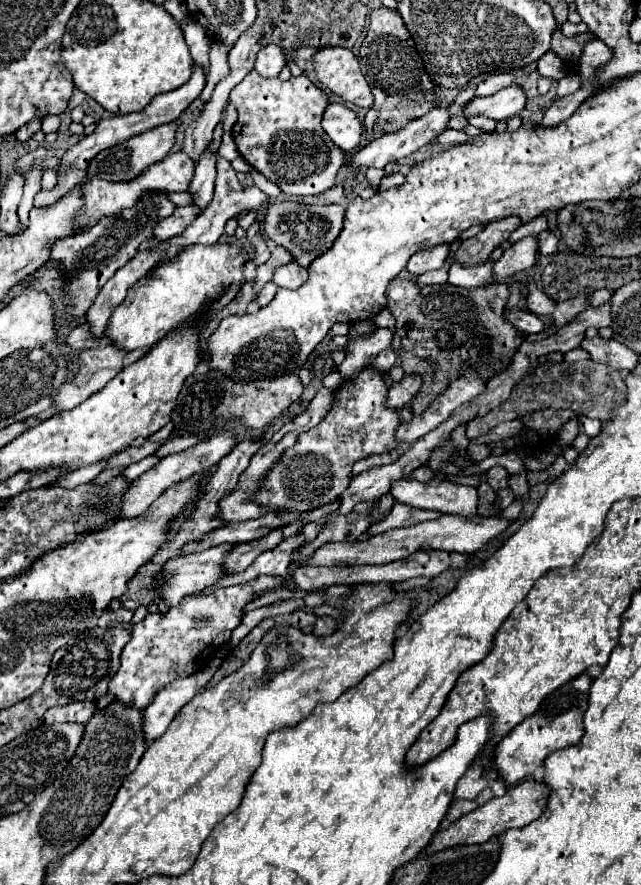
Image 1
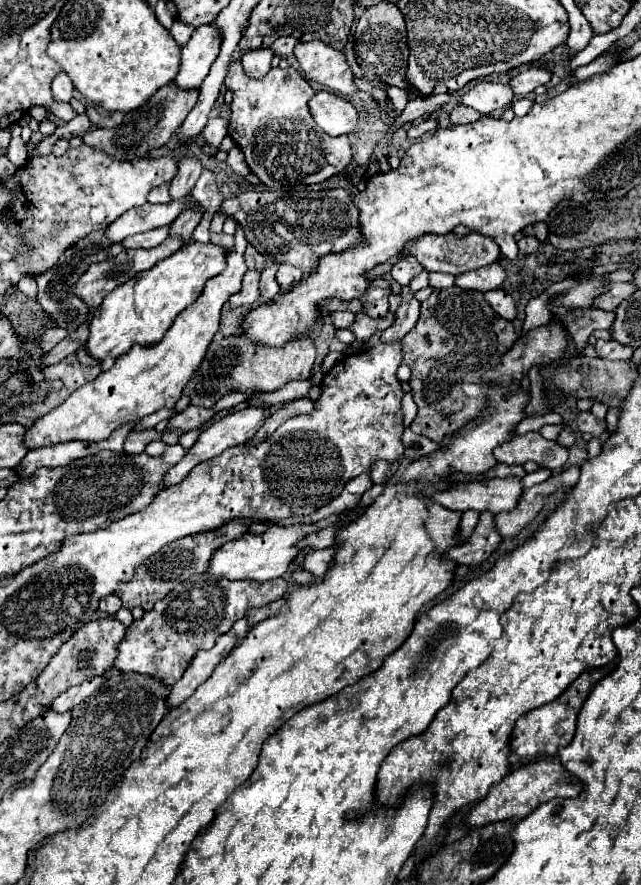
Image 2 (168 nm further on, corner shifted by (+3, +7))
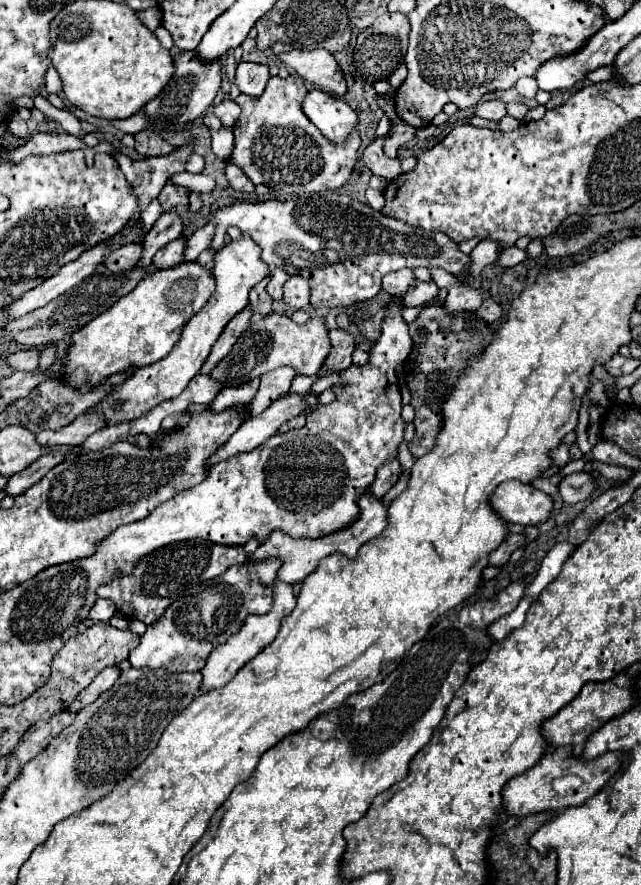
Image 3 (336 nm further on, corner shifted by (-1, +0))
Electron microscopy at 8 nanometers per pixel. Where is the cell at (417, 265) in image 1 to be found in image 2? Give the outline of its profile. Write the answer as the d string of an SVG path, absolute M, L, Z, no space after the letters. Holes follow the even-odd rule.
M404 255L394 267L392 267L392 277L402 285L402 287L406 287L408 283L410 283L410 279L414 277L414 275L418 275L420 271L422 271L424 267L422 267L422 263L416 259L416 257L412 257L412 255Z

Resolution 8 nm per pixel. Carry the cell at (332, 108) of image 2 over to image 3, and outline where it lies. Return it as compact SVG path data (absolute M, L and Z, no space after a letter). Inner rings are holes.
M310 90L302 102L302 112L308 120L332 142L344 142L356 126L356 112L322 90Z

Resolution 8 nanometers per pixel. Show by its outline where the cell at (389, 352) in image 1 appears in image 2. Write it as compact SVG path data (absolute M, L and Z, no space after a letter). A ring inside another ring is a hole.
M408 289L408 297L404 297L404 303L396 311L396 321L386 331L382 331L380 341L382 343L402 341L402 337L414 327L414 321L418 319L418 313L420 313L420 301L416 301L412 297L412 291Z

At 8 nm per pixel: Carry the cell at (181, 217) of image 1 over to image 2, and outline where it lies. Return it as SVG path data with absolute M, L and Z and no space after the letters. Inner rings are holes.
M170 225L166 227L156 227L152 231L144 231L144 233L136 233L128 239L124 239L124 247L126 249L150 249L150 247L156 247L160 245L166 237L170 235Z

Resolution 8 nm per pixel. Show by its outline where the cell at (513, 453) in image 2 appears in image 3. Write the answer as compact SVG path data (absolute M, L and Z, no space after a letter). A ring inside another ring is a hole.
M560 444L560 448L556 448L556 450L552 452L554 466L564 466L564 464L568 464L568 452L570 452L570 444Z

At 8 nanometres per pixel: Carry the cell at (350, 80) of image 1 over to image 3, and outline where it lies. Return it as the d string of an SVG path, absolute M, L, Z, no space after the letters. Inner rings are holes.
M316 48L316 50L292 50L286 54L278 54L278 58L292 68L302 80L318 86L324 92L344 96L346 94L346 82L342 74L336 70L338 62L328 50Z

